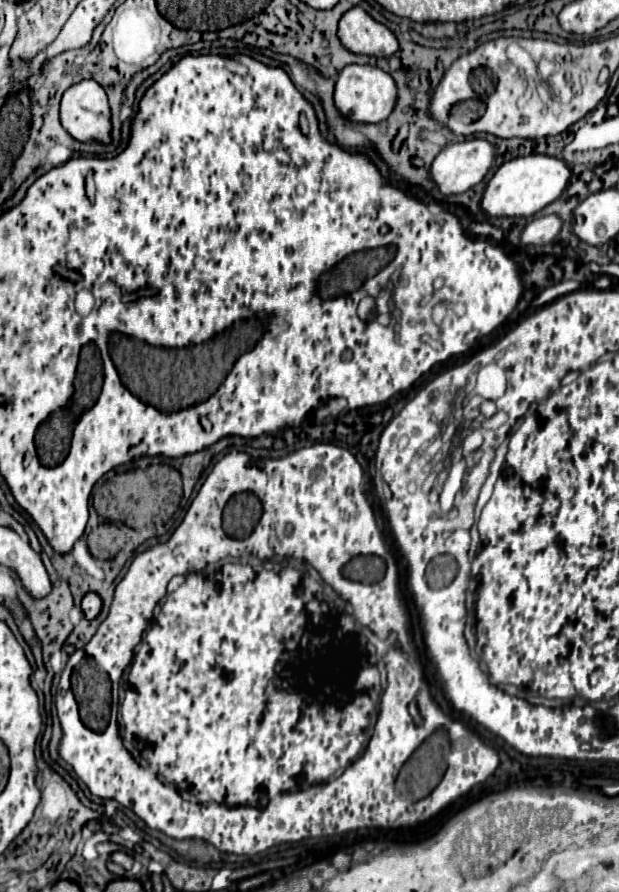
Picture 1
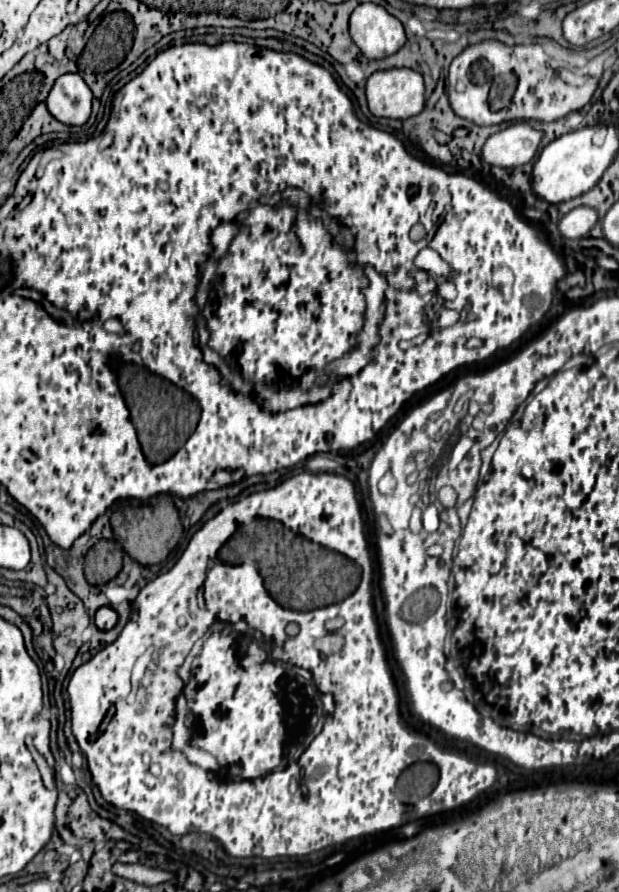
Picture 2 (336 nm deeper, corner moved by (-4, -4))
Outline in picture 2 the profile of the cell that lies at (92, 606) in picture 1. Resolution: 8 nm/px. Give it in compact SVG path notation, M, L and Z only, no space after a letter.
M104 606L104 608L100 608L100 610L96 612L94 624L96 624L100 630L110 630L110 628L116 626L116 622L118 622L118 614L116 614L116 610Z

